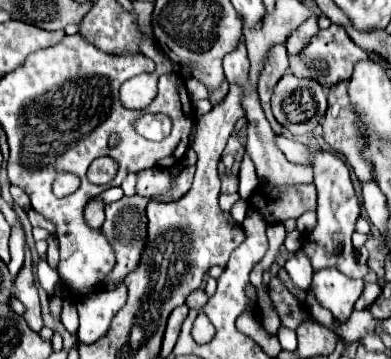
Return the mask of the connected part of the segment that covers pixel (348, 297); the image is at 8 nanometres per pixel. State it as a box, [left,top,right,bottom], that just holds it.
[310,268,364,322]

